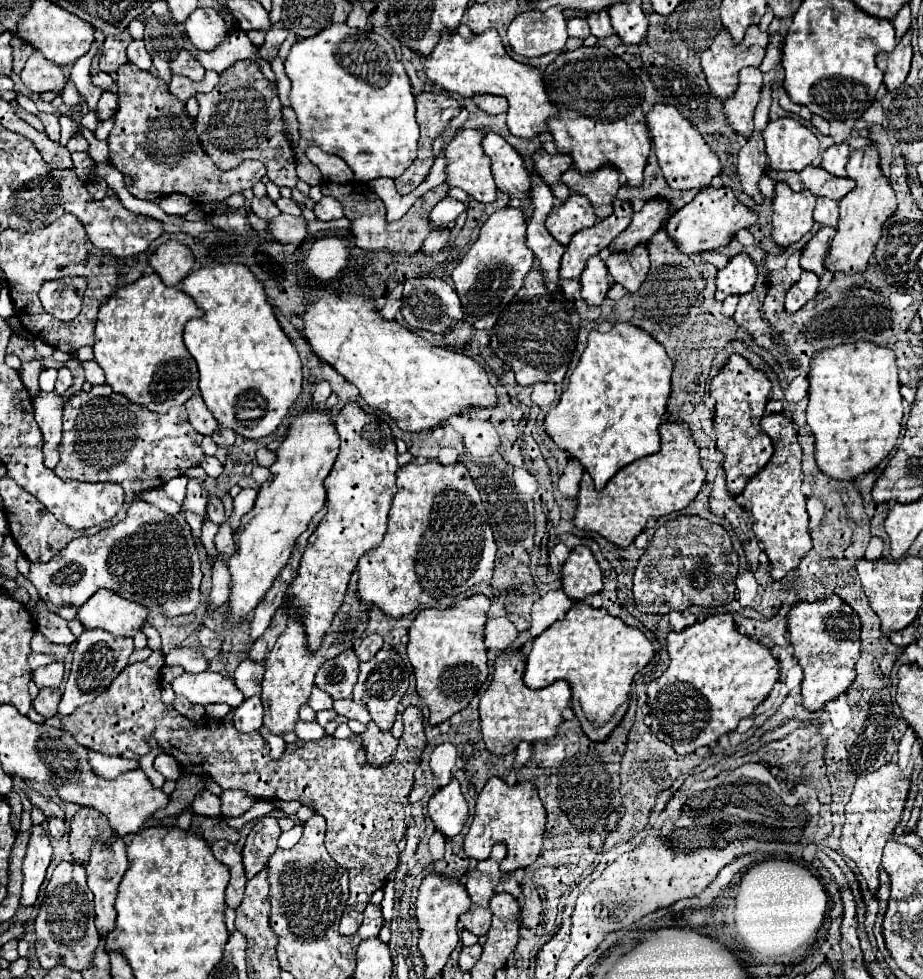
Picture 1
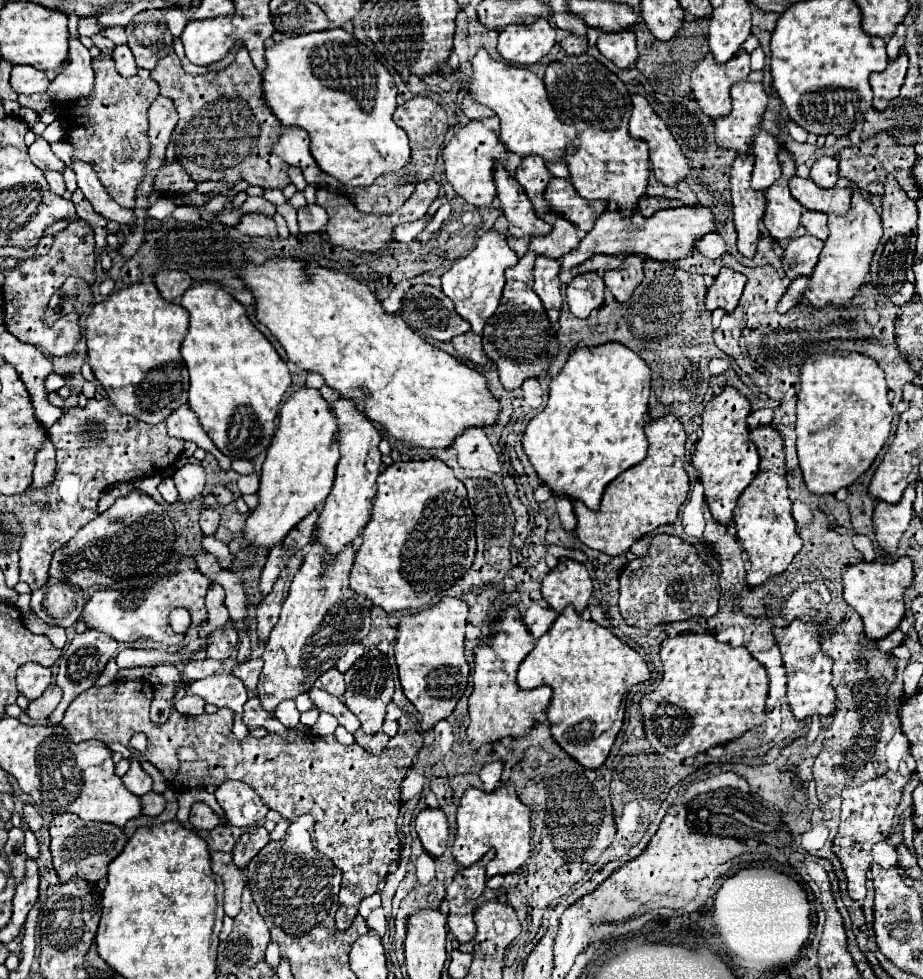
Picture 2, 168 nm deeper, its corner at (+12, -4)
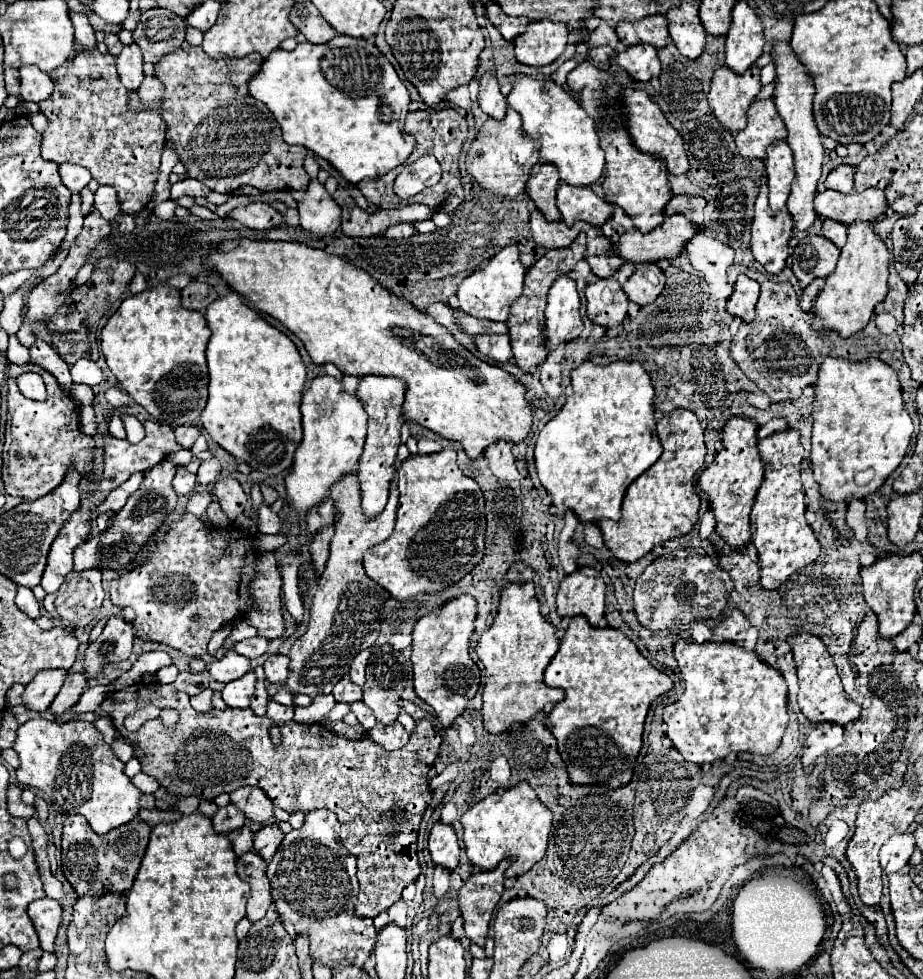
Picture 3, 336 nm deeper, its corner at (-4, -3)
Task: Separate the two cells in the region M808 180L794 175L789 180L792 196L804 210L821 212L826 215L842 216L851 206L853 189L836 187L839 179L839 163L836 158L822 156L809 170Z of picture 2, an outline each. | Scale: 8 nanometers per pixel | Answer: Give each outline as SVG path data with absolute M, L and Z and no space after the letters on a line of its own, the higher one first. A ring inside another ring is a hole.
M822 156L814 162L809 172L809 179L814 181L819 188L831 189L836 187L836 182L839 179L839 163L837 157Z
M796 175L789 180L789 190L804 210L840 216L848 212L853 194L851 187L819 188L814 181Z

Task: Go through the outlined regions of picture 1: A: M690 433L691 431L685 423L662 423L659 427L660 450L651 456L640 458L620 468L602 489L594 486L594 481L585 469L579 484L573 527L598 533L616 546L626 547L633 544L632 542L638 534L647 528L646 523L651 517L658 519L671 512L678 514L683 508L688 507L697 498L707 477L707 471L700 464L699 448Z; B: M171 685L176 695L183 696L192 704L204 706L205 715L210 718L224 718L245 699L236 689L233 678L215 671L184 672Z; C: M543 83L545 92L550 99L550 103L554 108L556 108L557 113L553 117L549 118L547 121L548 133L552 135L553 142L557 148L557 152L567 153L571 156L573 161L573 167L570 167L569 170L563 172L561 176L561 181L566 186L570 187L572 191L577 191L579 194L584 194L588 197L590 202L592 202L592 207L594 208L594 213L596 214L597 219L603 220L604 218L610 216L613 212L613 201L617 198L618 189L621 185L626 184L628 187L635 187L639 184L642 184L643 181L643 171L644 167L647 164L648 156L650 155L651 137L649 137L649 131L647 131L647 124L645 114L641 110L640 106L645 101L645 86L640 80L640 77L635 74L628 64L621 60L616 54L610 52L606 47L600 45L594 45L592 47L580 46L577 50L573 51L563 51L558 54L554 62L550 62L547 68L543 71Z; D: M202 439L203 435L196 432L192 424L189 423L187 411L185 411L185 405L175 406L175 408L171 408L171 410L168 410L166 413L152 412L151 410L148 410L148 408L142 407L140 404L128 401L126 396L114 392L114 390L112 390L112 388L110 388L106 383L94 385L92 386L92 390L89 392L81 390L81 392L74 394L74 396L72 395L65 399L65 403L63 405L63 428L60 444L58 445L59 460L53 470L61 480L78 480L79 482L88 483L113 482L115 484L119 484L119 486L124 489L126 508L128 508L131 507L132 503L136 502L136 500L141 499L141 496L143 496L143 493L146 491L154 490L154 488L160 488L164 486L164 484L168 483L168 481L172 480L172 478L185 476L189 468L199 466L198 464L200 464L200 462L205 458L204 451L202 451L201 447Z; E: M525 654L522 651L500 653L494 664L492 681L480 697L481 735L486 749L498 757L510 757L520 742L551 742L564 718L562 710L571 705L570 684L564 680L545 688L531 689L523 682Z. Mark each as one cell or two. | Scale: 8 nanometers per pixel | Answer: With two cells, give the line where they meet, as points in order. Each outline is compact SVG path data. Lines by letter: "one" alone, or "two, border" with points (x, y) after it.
A: one
B: two, border (205, 707), (211, 703), (223, 702), (232, 708)
C: two, border (573, 167), (586, 173), (602, 164), (611, 163), (619, 171), (623, 181)
D: one
E: one

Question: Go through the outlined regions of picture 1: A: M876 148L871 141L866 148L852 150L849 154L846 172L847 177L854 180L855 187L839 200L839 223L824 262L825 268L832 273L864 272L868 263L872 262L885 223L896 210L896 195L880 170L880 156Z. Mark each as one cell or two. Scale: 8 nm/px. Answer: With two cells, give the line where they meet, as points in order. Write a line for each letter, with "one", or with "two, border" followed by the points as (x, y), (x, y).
A: one

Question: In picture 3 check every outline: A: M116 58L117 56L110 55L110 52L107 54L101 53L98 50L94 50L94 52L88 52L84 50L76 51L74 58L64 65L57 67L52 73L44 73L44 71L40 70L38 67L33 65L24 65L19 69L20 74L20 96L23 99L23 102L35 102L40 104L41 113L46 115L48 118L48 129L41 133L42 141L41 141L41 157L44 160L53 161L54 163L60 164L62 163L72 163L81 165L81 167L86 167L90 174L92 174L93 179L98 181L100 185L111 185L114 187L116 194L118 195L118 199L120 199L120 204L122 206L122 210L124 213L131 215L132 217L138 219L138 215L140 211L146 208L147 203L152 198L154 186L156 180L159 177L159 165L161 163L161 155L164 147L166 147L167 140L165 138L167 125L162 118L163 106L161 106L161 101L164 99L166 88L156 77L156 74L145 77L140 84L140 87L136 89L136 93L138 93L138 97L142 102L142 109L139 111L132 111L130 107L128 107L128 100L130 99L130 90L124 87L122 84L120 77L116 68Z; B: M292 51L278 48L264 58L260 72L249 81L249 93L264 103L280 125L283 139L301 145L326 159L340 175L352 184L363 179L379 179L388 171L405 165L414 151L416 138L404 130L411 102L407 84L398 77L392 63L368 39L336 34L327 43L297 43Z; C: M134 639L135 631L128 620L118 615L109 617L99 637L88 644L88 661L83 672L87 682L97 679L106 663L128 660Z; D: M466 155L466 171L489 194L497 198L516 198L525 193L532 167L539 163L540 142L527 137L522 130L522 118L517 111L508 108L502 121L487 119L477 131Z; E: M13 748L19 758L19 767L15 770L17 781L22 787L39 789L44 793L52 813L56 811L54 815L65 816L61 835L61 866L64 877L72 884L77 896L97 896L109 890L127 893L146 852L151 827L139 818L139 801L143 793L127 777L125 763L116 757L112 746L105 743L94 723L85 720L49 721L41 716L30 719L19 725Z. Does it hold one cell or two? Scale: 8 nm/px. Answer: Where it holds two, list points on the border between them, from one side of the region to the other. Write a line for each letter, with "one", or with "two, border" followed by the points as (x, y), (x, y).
A: two, border (49, 74), (53, 81), (53, 89), (39, 103)
B: one
C: one
D: one
E: two, border (65, 816), (68, 813), (79, 813), (100, 834), (138, 816)

